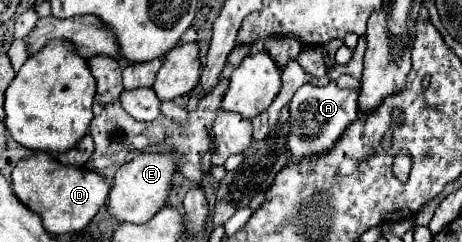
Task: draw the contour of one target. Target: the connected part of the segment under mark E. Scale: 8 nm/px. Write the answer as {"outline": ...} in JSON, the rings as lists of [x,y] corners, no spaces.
{"outline":[[[140,153],[130,163],[124,163],[116,175],[112,189],[108,193],[108,213],[118,221],[128,223],[142,223],[148,221],[158,209],[166,203],[170,191],[172,191],[172,179],[174,179],[174,157],[170,153]]]}

